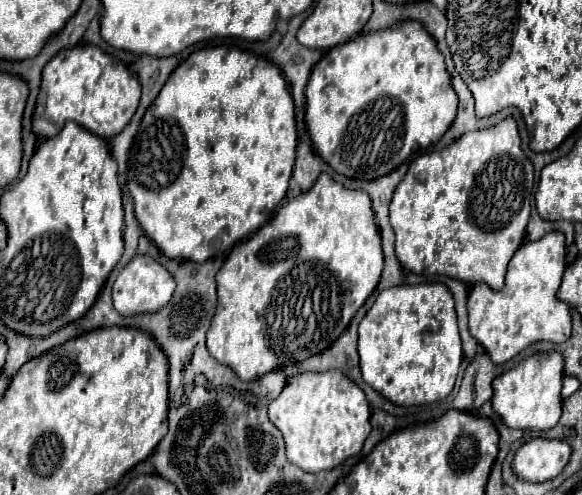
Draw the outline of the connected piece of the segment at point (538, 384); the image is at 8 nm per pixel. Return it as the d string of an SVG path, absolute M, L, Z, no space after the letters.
M535 353L493 379L491 407L511 429L547 431L555 427L561 417L561 381L563 357L559 353Z

